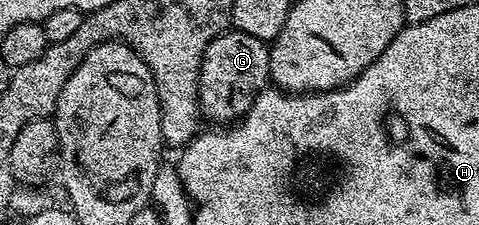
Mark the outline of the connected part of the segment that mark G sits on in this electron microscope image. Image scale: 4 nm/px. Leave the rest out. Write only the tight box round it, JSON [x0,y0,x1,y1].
[199,29,271,125]

